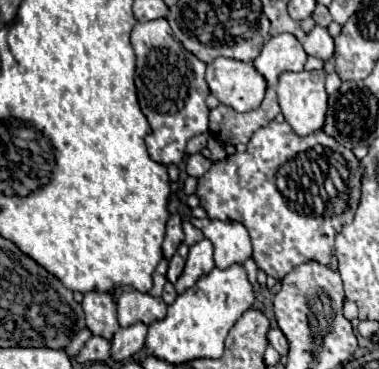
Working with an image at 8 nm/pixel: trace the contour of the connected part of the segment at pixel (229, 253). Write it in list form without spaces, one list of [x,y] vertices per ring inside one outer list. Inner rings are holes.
[[[194,219],[189,221],[214,245],[214,261],[218,269],[226,269],[234,263],[244,263],[252,255],[252,243],[246,227],[234,221],[218,221],[218,219]]]

